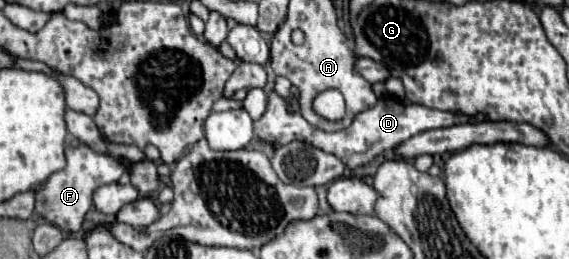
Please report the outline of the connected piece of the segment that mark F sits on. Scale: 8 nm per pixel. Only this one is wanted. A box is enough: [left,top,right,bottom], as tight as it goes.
[35,145,127,231]

